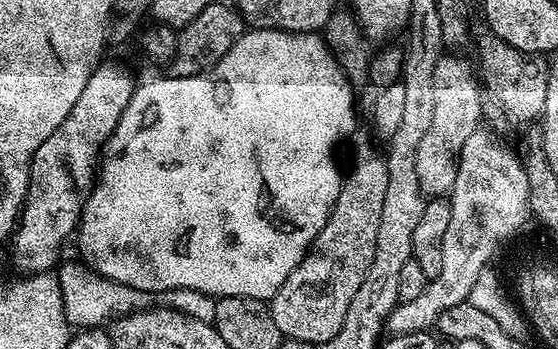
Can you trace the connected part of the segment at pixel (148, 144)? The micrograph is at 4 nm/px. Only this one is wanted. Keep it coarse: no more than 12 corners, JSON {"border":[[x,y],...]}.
{"border":[[247,29],[135,85],[78,221],[122,288],[269,300],[355,90]]}

